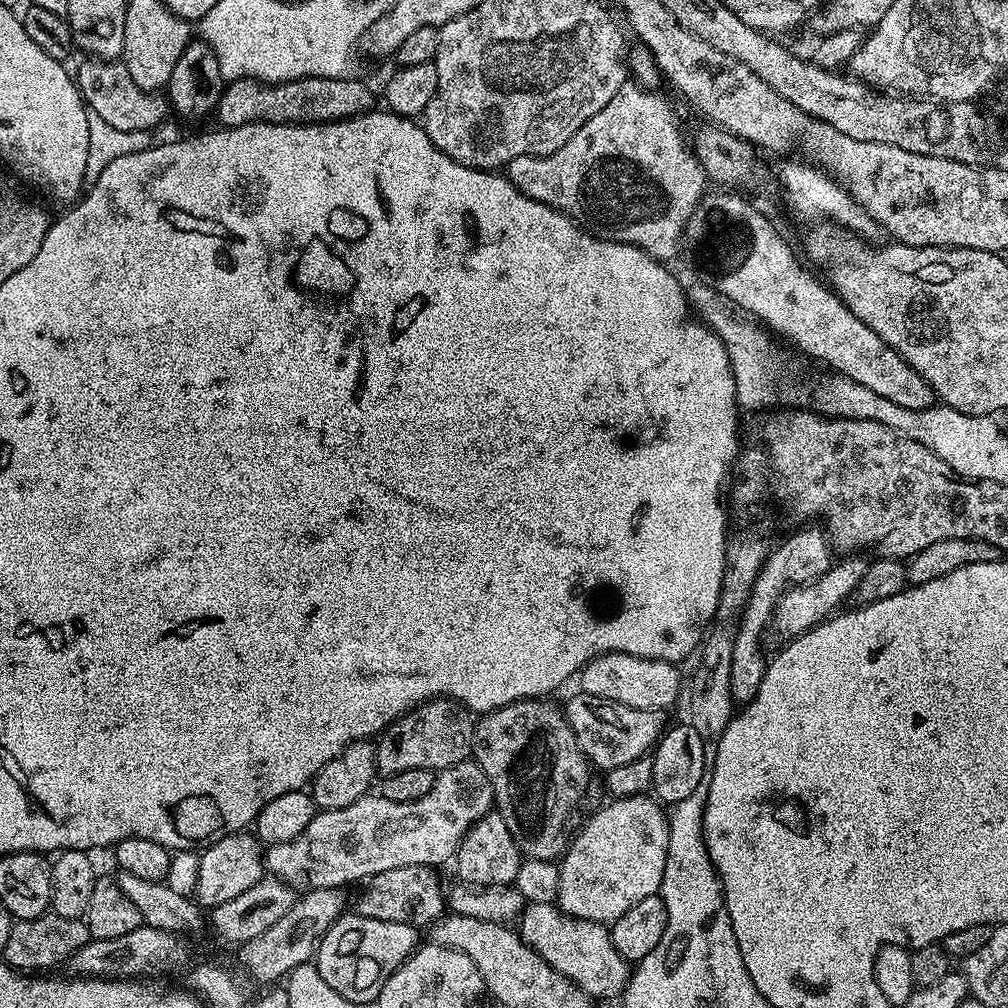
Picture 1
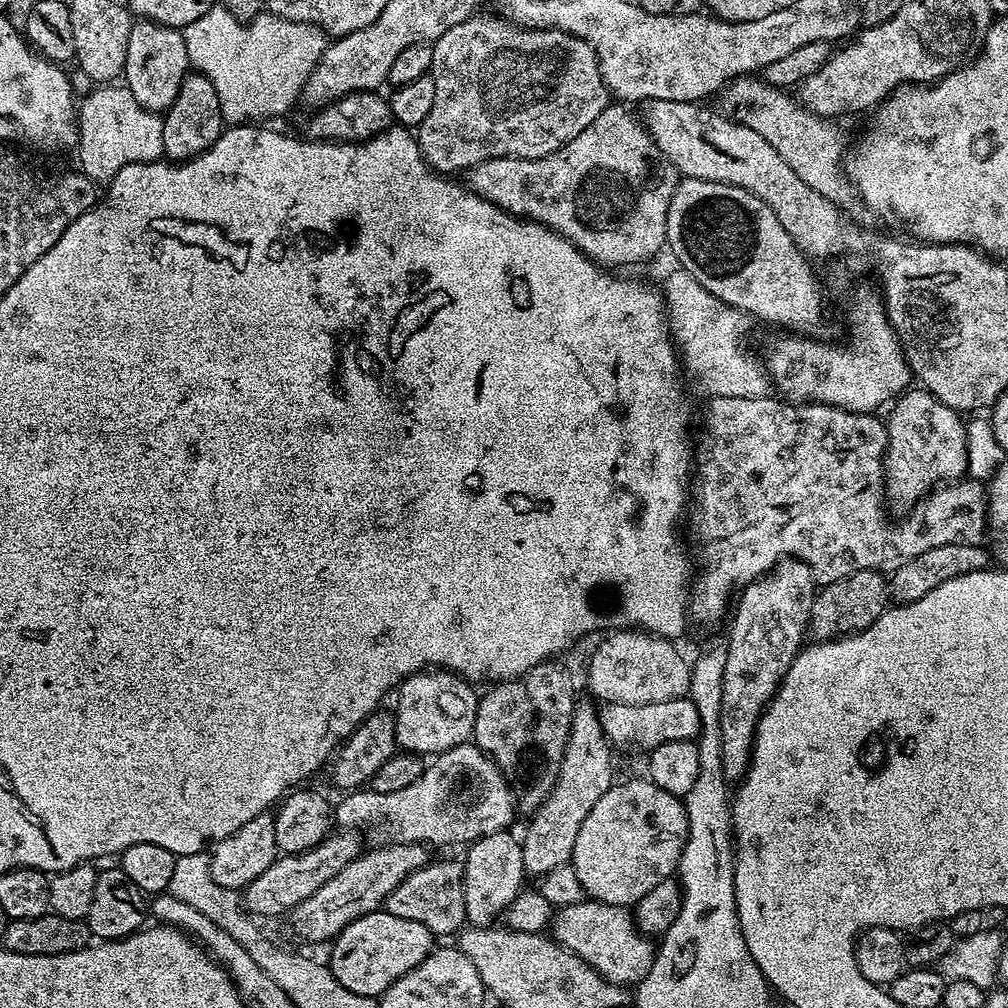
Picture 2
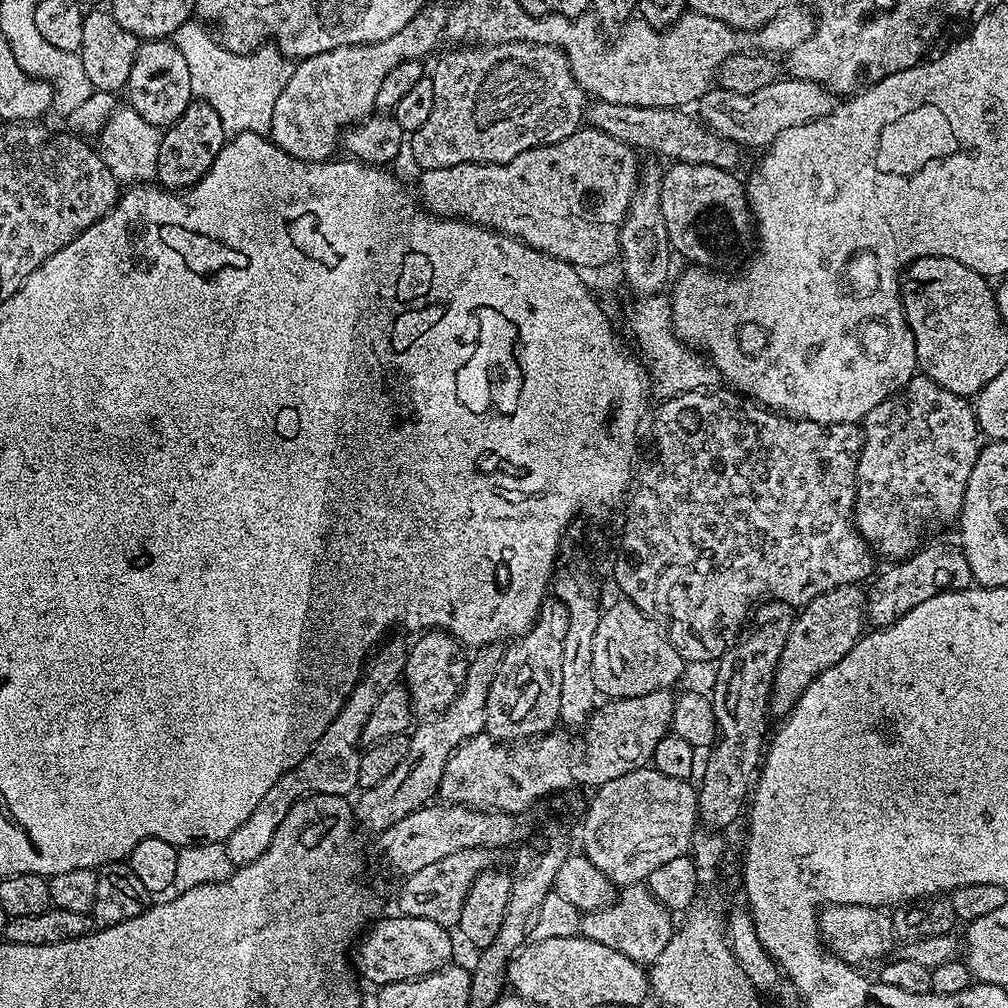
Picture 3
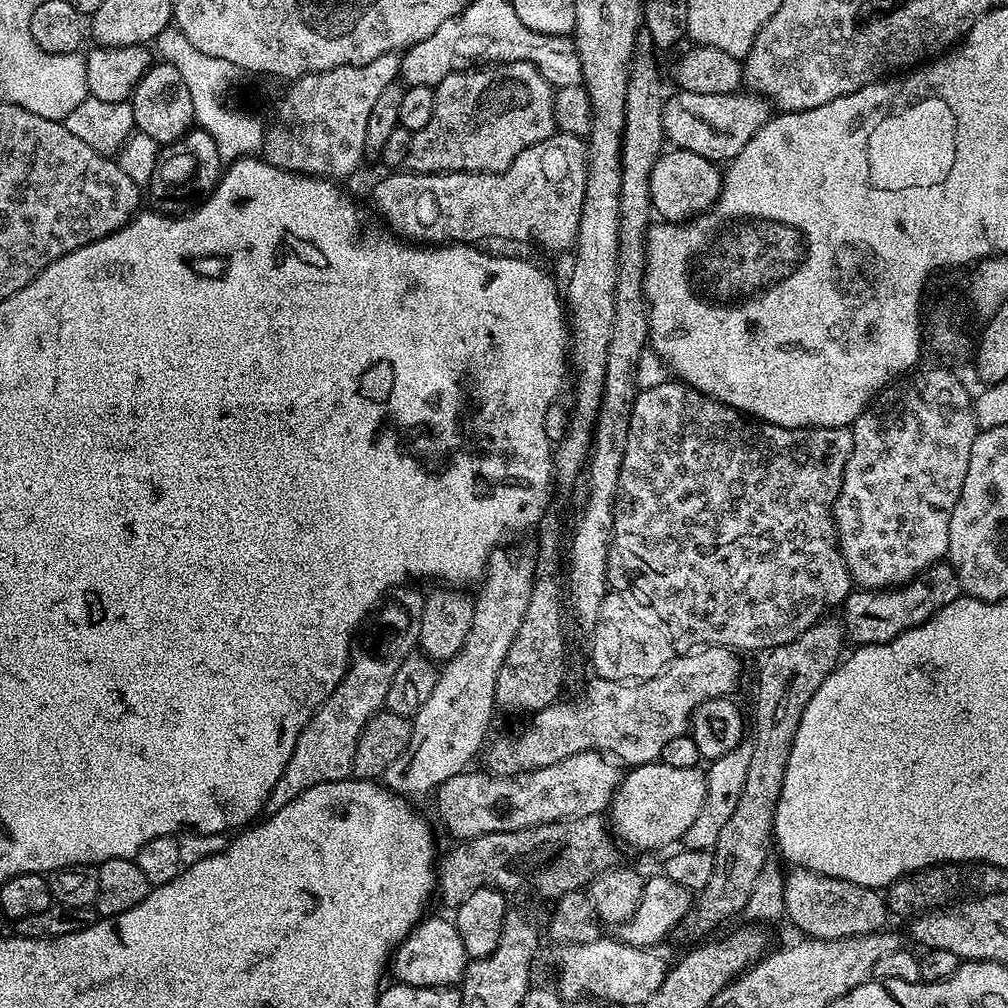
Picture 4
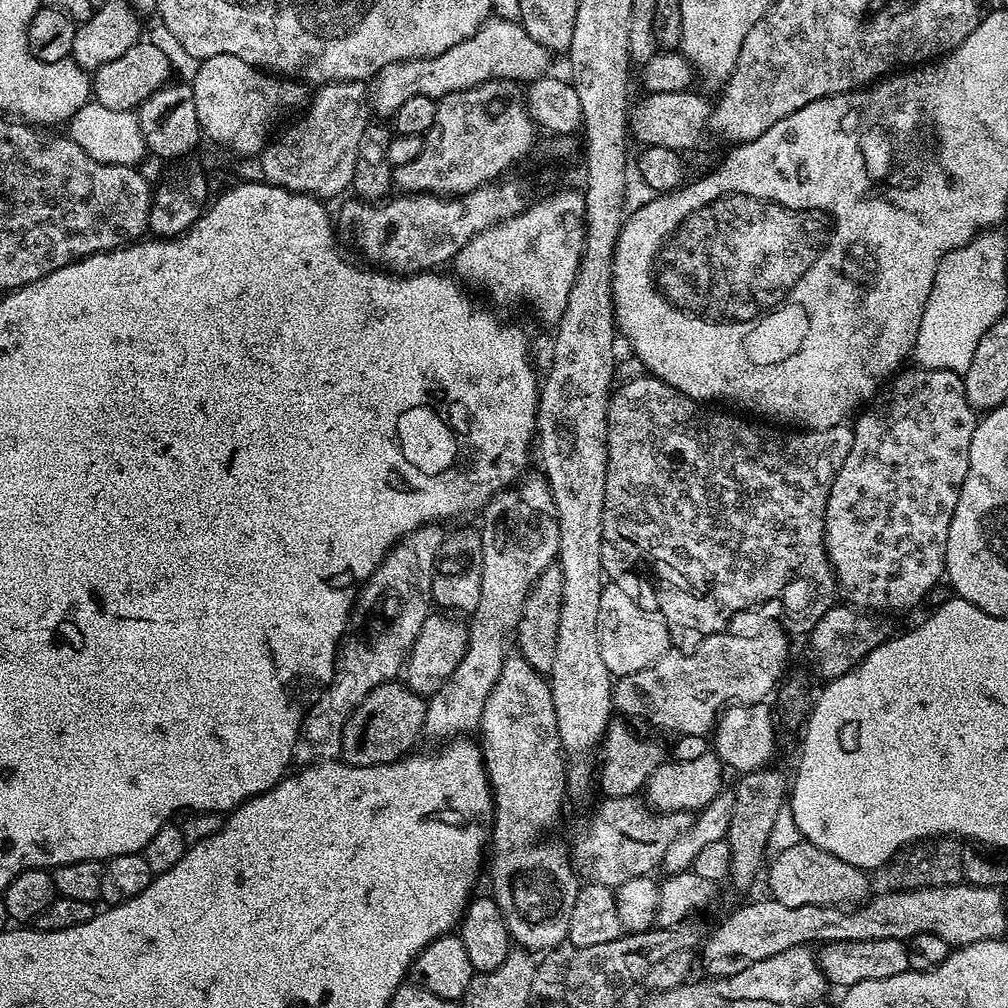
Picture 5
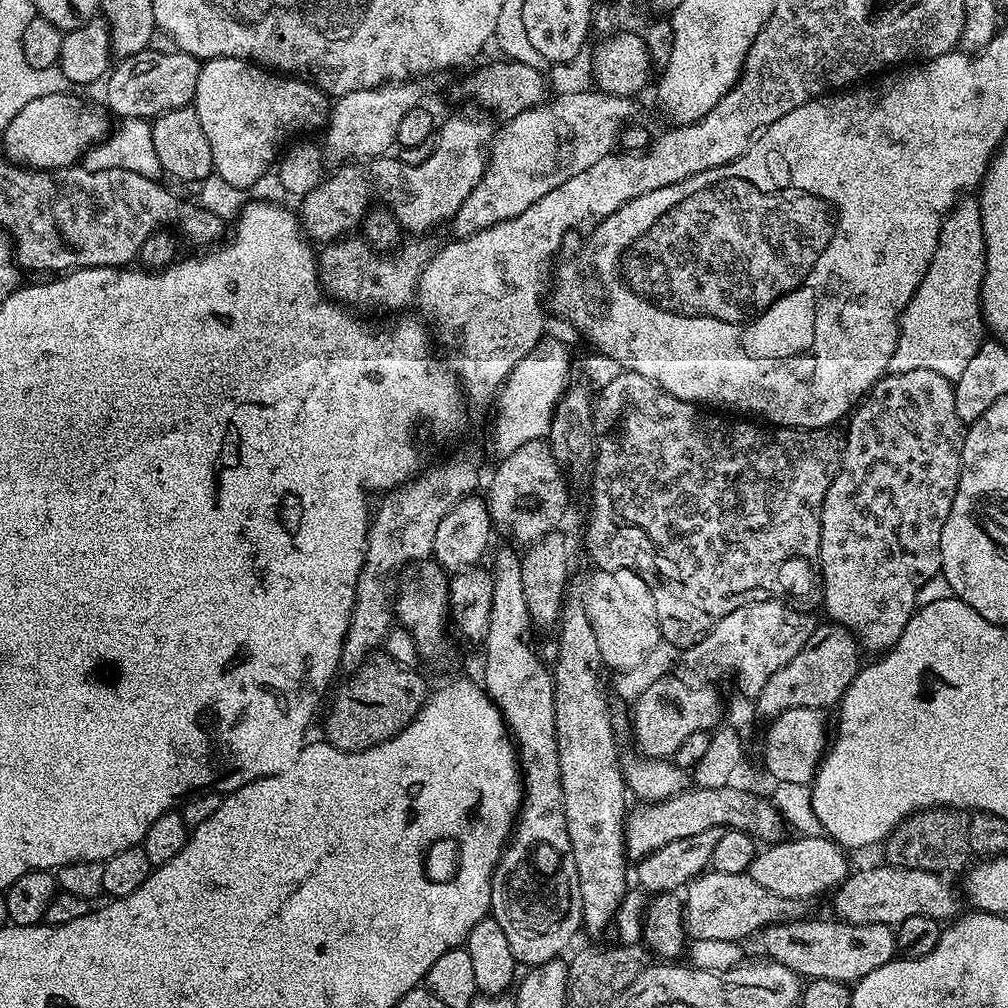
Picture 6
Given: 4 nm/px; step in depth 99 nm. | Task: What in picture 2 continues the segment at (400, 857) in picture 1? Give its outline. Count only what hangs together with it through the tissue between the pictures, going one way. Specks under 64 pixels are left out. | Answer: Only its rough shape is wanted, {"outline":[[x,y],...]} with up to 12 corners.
{"outline":[[475,743],[406,790],[352,790],[344,830],[377,845],[461,844],[511,829],[518,801]]}

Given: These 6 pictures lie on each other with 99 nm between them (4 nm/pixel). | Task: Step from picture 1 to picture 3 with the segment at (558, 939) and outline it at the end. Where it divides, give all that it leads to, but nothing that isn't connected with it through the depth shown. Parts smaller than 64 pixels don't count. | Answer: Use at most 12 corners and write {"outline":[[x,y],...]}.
{"outline":[[647,883],[583,913],[580,932],[650,966],[673,913]]}

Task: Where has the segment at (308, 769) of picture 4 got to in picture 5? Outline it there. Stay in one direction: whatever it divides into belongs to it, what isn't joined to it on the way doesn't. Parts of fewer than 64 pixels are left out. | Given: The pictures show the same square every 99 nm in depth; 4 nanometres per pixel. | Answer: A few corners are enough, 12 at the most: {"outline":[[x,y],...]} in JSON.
{"outline":[[440,526],[370,574],[331,682],[304,713],[297,765],[340,756],[350,714],[401,675],[433,611]]}

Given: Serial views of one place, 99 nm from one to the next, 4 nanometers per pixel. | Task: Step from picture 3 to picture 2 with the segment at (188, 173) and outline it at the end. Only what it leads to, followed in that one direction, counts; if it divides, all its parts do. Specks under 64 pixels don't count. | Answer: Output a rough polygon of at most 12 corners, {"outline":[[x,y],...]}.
{"outline":[[192,70],[163,113],[164,156],[192,160],[224,131],[218,90]]}

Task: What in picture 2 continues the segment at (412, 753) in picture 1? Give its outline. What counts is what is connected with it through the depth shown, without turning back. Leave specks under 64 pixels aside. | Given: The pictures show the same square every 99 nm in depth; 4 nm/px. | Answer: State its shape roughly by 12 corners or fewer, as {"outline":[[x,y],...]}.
{"outline":[[447,670],[395,689],[396,743],[432,758],[473,739],[478,692]]}

